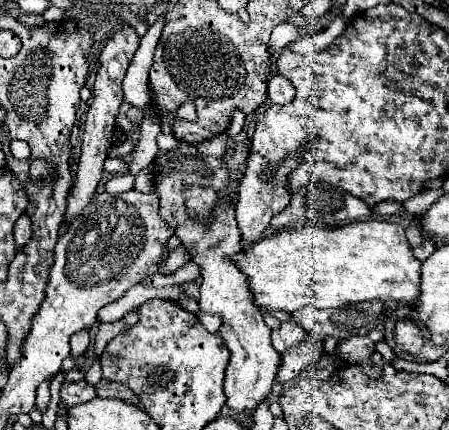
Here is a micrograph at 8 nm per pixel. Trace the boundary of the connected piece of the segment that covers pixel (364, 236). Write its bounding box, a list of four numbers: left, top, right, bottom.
[232,221,420,313]

